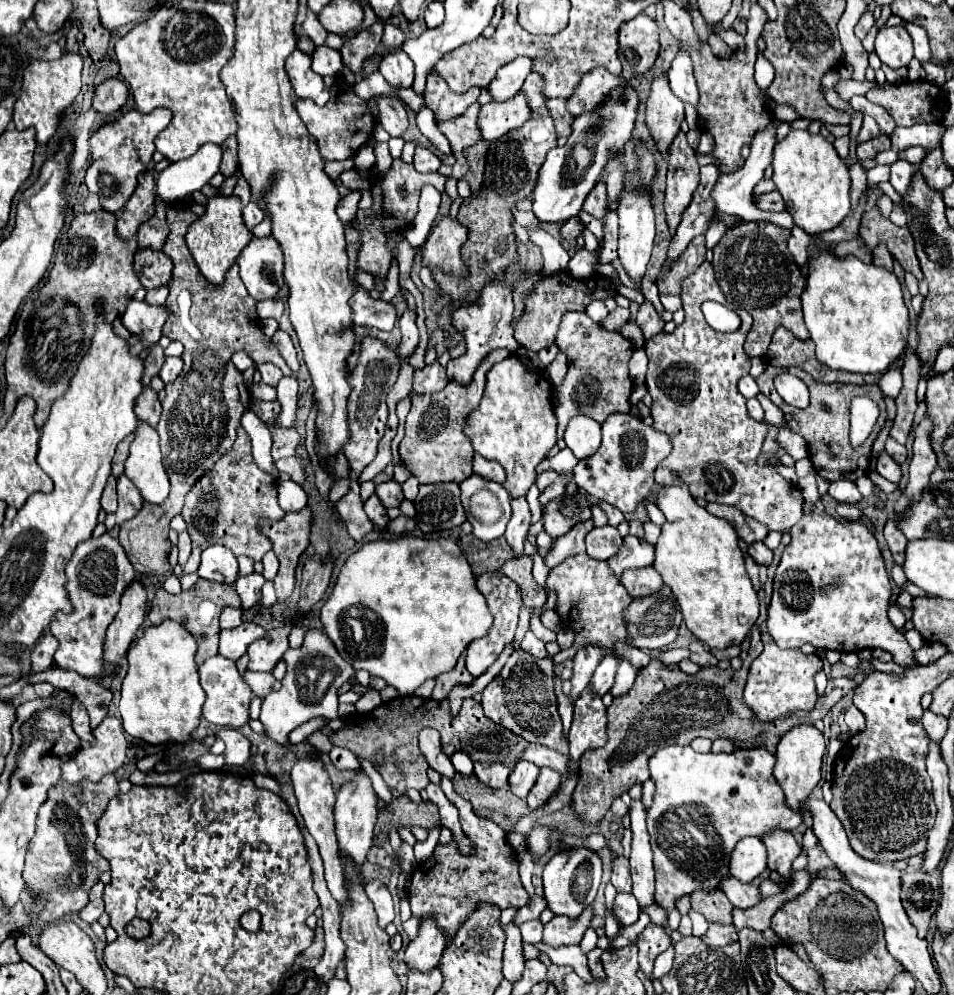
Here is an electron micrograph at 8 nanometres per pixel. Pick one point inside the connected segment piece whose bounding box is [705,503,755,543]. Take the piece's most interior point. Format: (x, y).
(734, 516)

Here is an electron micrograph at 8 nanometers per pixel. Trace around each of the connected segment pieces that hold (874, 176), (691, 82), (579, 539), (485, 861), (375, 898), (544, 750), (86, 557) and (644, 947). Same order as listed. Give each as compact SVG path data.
M877 165L877 167L873 167L873 169L867 169L867 189L869 189L869 187L875 187L877 183L887 181L887 179L889 179L889 167Z
M677 53L671 69L667 71L667 77L669 77L671 91L673 91L681 101L697 107L699 93L697 93L697 85L695 85L695 77L693 77L691 57L689 57L687 53Z
M593 519L589 521L581 521L577 525L573 525L573 529L569 529L569 533L565 533L563 537L555 539L553 543L553 551L549 555L545 555L545 563L549 567L557 565L559 561L563 561L565 557L569 557L569 553L583 553L583 539L589 533L589 529L593 529Z
M441 775L441 789L445 797L459 809L459 819L463 825L463 831L471 837L475 843L475 855L469 859L463 857L453 843L443 845L435 849L435 853L417 865L411 877L411 889L409 889L409 903L413 915L423 921L425 917L433 917L437 921L437 927L443 929L447 941L451 941L459 927L471 917L471 913L477 909L479 903L491 903L499 909L507 907L521 907L527 905L529 895L521 885L519 879L519 863L513 853L513 849L507 845L505 831L495 825L489 819L481 819L473 813L471 803L459 797L453 789L453 783L449 777Z
M369 881L365 885L365 891L375 905L375 911L377 911L377 917L379 917L379 927L387 927L395 917L393 899L391 899L389 889L381 881Z
M527 745L523 751L523 759L551 769L557 769L557 773L561 773L561 777L567 777L567 755L561 755L549 747L541 747L541 745Z
M103 533L101 537L89 537L87 541L77 545L65 571L73 613L57 613L57 617L49 625L51 633L59 641L55 663L61 669L77 671L83 677L97 679L103 671L107 671L107 665L103 663L105 629L119 611L119 599L123 591L135 581L135 569L127 559L121 543L109 533Z
M647 925L641 935L637 937L637 947L639 947L639 967L641 971L653 979L653 961L659 953L663 953L671 945L671 939L663 927L657 925Z

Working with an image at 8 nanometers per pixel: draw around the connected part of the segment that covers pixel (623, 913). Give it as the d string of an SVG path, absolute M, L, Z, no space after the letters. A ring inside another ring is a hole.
M617 893L615 903L613 903L613 915L617 917L619 923L631 925L639 917L639 905L637 899L631 893Z

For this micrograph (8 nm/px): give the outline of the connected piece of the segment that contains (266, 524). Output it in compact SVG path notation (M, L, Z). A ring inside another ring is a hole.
M307 507L299 513L287 513L281 521L261 521L261 529L273 541L273 551L279 559L279 571L275 577L279 601L287 601L293 591L299 555L309 545L309 527L311 511Z

